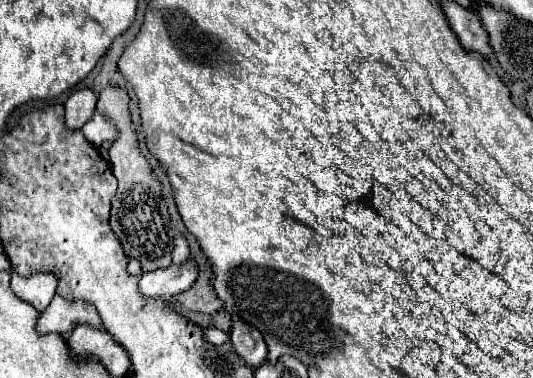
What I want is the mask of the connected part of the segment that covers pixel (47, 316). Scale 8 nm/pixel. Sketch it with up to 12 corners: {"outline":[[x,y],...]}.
{"outline":[[56,295],[38,315],[40,335],[64,337],[84,323],[104,329],[88,303]]}

